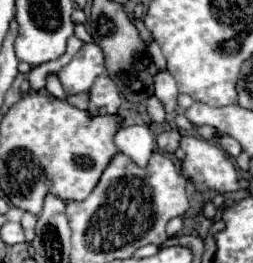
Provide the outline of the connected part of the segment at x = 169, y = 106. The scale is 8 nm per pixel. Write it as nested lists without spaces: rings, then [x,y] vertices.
[[[160,71],[154,77],[154,87],[156,87],[154,95],[164,105],[164,111],[166,113],[172,113],[176,109],[176,97],[178,97],[178,87],[176,87],[174,77],[168,71]]]

